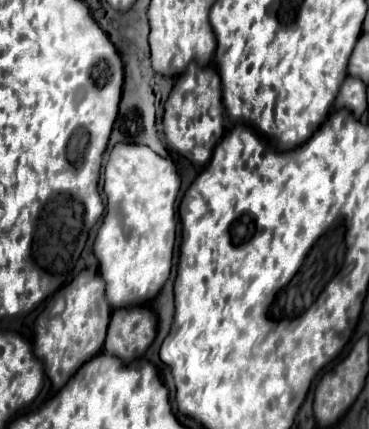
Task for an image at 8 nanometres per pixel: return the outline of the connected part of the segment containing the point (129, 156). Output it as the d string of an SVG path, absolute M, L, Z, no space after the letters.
M118 143L110 161L104 167L104 195L106 195L106 211L102 215L102 223L98 227L98 235L94 241L94 255L100 263L102 279L106 281L106 299L112 309L124 307L146 307L164 287L172 271L174 243L176 243L176 213L174 203L180 191L180 175L170 159L156 155L146 145L128 145Z

